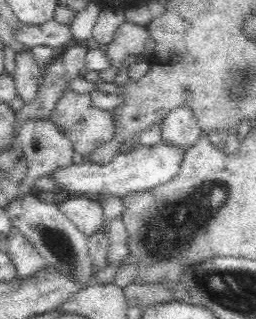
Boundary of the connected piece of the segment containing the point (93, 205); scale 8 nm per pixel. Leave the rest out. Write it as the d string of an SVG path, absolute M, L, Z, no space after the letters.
M68 197L58 205L59 209L83 231L84 234L91 236L101 231L102 226L106 225L106 209L103 201L88 199L88 197Z

